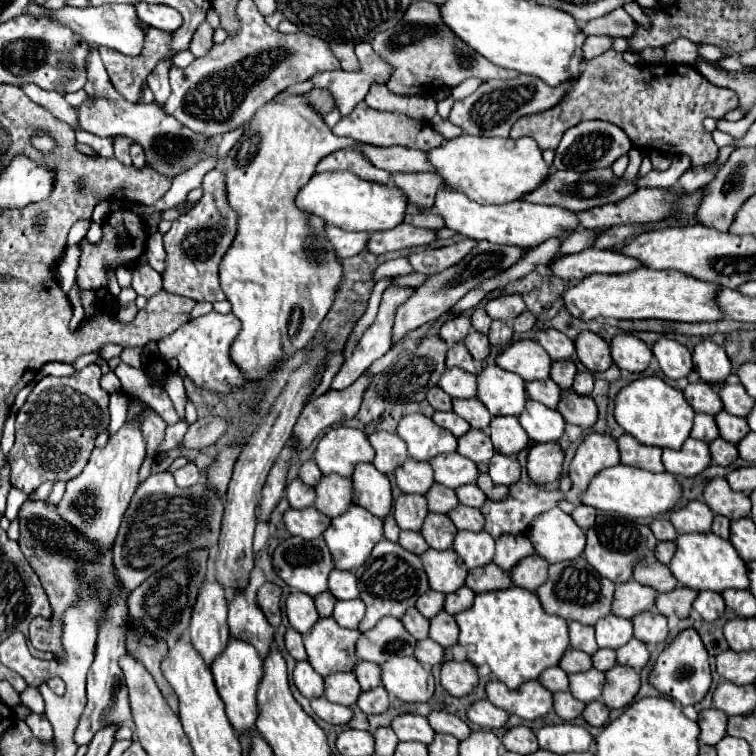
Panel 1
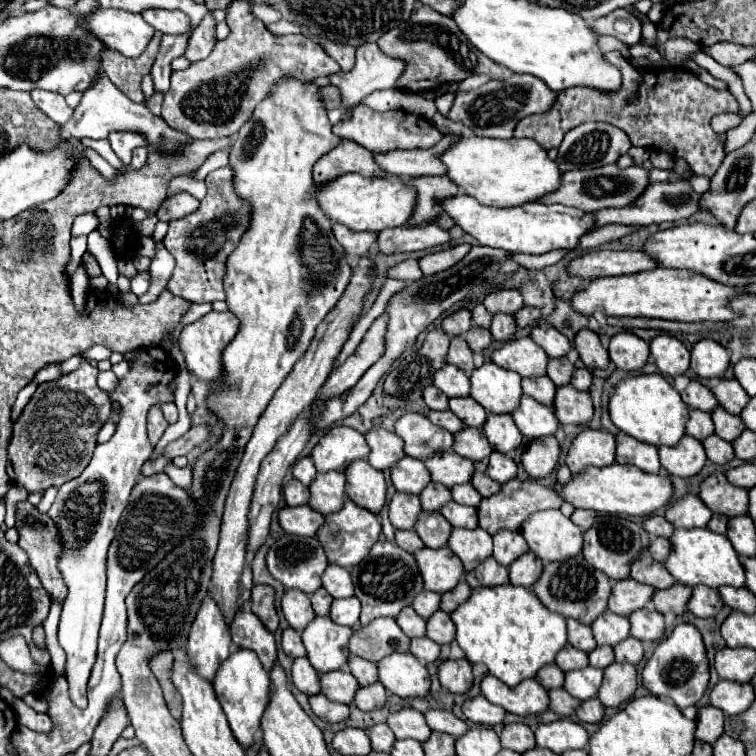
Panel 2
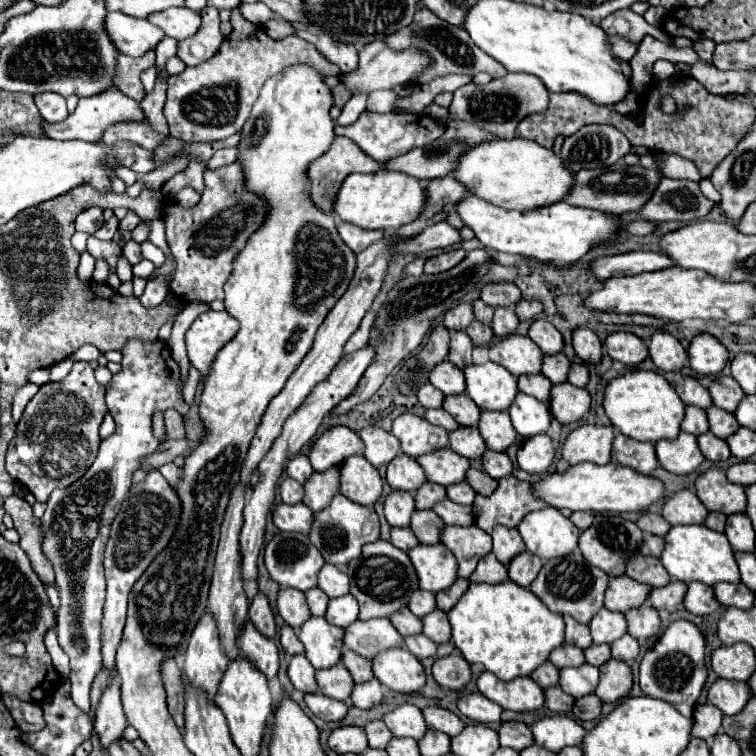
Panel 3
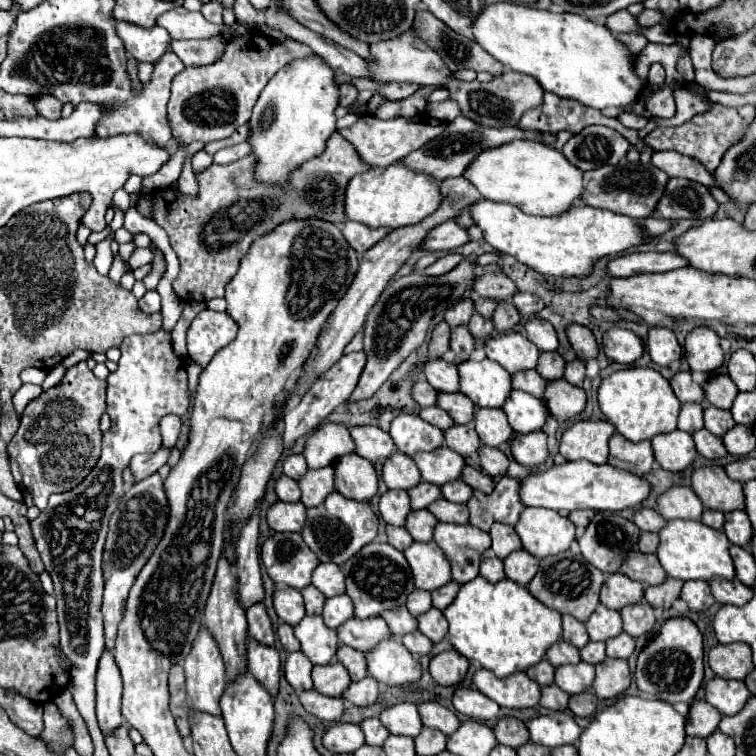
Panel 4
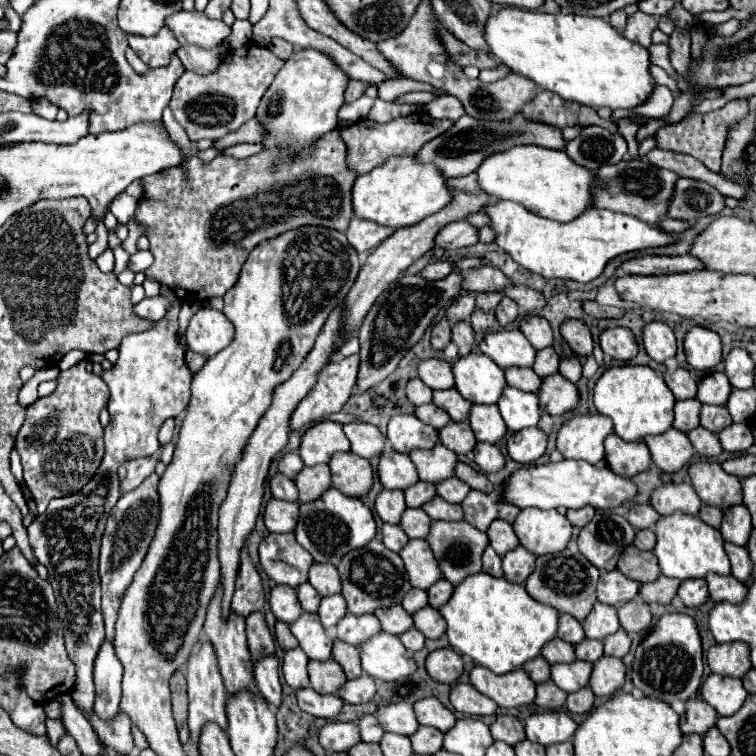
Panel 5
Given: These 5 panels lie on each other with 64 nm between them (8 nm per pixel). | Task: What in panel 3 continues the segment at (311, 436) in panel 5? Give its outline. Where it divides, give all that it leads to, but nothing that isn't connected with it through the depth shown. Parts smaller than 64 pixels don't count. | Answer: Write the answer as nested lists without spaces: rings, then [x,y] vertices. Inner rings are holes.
[[[332,426],[322,432],[310,446],[308,458],[316,472],[340,466],[348,456],[362,454],[364,444],[358,434],[346,426]]]

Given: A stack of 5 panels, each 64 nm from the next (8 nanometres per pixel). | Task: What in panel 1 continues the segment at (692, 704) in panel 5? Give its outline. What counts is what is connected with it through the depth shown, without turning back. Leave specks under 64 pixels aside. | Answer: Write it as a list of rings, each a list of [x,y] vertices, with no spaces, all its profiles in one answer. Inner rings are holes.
[[[708,708],[702,710],[698,716],[698,726],[700,726],[700,742],[704,744],[718,744],[724,734],[726,734],[726,714],[716,710],[716,708]]]

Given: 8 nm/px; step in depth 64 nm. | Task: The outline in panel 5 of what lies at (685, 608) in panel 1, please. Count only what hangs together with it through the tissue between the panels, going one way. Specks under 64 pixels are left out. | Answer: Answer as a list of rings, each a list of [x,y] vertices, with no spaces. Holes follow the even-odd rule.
[[[658,576],[654,582],[648,584],[640,584],[640,598],[646,604],[670,604],[670,600],[676,596],[680,586],[680,580],[676,578],[668,578],[668,576]]]

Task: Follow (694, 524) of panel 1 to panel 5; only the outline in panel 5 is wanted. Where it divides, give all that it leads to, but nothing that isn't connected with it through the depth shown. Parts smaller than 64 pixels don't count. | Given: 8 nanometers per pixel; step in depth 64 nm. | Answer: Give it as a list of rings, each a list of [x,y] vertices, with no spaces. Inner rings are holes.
[[[680,482],[680,484],[664,484],[654,488],[650,494],[650,506],[660,516],[666,516],[674,510],[682,510],[686,514],[698,514],[702,500],[696,496],[692,484]]]

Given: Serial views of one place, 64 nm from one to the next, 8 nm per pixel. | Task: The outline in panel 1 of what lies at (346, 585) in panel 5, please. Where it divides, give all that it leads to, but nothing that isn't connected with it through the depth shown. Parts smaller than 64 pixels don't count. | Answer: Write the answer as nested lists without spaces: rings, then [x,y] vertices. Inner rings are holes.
[[[380,540],[376,544],[370,558],[356,570],[356,580],[360,588],[360,600],[366,604],[364,620],[358,626],[360,632],[366,632],[384,616],[402,618],[404,612],[414,606],[418,596],[430,590],[420,558],[390,540]]]

